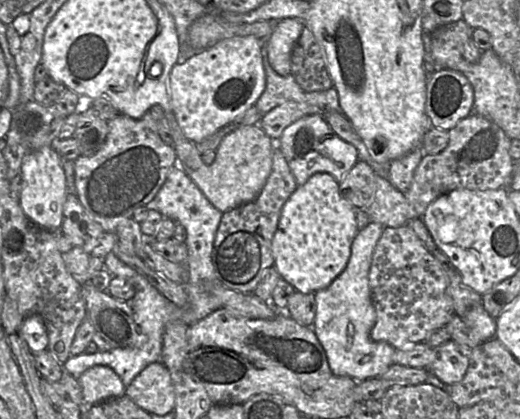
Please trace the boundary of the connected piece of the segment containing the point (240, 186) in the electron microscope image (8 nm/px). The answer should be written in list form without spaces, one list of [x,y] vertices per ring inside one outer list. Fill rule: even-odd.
[[[166,111],[179,165],[196,183],[212,205],[221,212],[254,200],[263,189],[272,167],[272,152],[276,141],[272,140],[259,123],[229,132],[216,149],[215,160],[206,165],[194,142],[185,137],[172,111]]]

